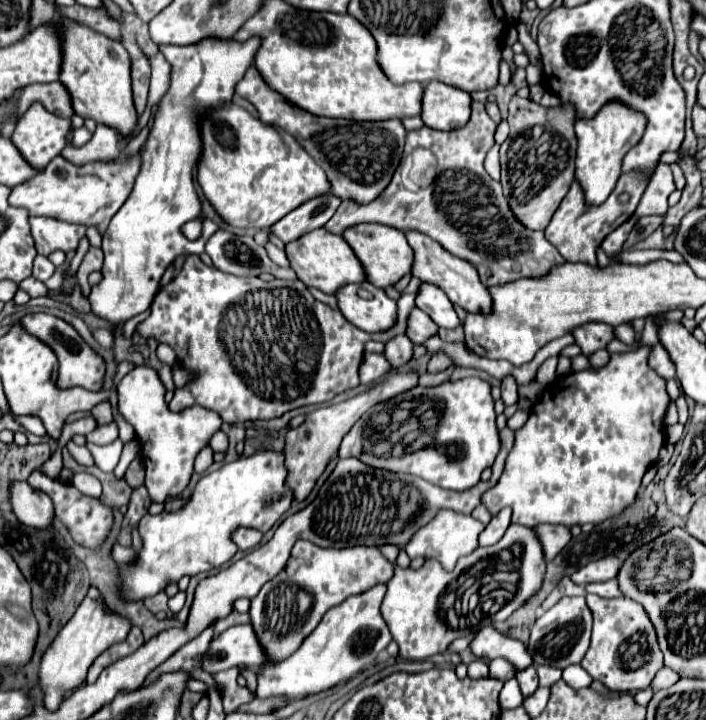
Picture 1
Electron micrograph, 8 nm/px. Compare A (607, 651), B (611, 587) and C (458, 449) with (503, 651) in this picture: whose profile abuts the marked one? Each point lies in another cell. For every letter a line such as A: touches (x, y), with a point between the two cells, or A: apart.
A: apart
B: apart
C: apart

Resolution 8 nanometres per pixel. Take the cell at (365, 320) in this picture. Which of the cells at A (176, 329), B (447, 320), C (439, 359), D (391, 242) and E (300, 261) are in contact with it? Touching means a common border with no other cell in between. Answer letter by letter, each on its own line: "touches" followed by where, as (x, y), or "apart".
A: touches (368, 331)
B: apart
C: apart
D: touches (374, 285)
E: touches (348, 283)

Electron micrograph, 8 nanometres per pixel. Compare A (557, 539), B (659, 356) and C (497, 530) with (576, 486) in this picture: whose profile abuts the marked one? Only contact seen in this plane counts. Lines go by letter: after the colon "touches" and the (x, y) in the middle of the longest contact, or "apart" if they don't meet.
A: touches (552, 524)
B: touches (651, 367)
C: touches (510, 510)

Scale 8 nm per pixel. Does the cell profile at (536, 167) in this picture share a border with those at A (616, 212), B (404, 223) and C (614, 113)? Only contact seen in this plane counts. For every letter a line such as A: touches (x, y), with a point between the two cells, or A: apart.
A: touches (558, 205)
B: touches (513, 212)
C: touches (576, 150)

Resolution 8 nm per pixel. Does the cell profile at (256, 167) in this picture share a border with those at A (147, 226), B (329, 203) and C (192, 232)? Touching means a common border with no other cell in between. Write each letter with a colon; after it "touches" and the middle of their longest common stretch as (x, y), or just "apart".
A: touches (200, 131)
B: touches (297, 207)
C: apart

